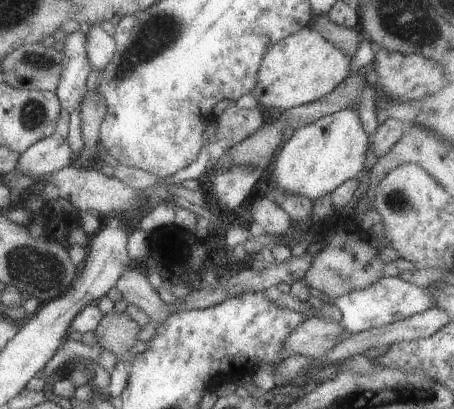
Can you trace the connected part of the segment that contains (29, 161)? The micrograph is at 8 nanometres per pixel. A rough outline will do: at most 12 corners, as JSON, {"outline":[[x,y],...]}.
{"outline":[[59,132],[22,153],[19,167],[48,176],[76,164]]}

